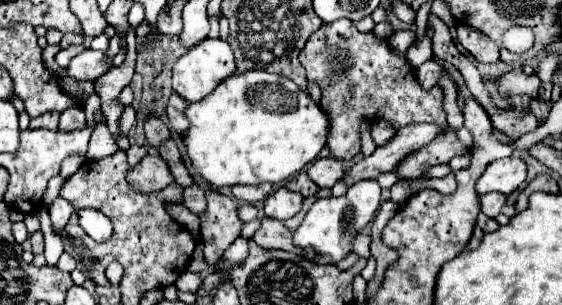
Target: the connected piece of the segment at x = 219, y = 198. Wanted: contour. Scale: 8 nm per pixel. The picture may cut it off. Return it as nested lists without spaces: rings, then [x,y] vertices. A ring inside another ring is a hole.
[[[206,190],[208,206],[200,214],[200,234],[204,242],[204,260],[214,266],[216,260],[238,238],[244,222],[238,216],[238,206],[230,196]]]

